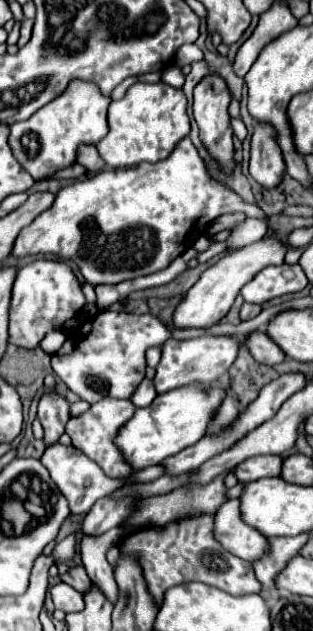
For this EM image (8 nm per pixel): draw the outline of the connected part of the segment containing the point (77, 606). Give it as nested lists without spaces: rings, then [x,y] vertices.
[[[58,583],[50,589],[50,595],[54,599],[56,609],[62,609],[64,613],[82,611],[84,609],[84,595],[78,593],[74,587],[68,587],[66,583]]]

